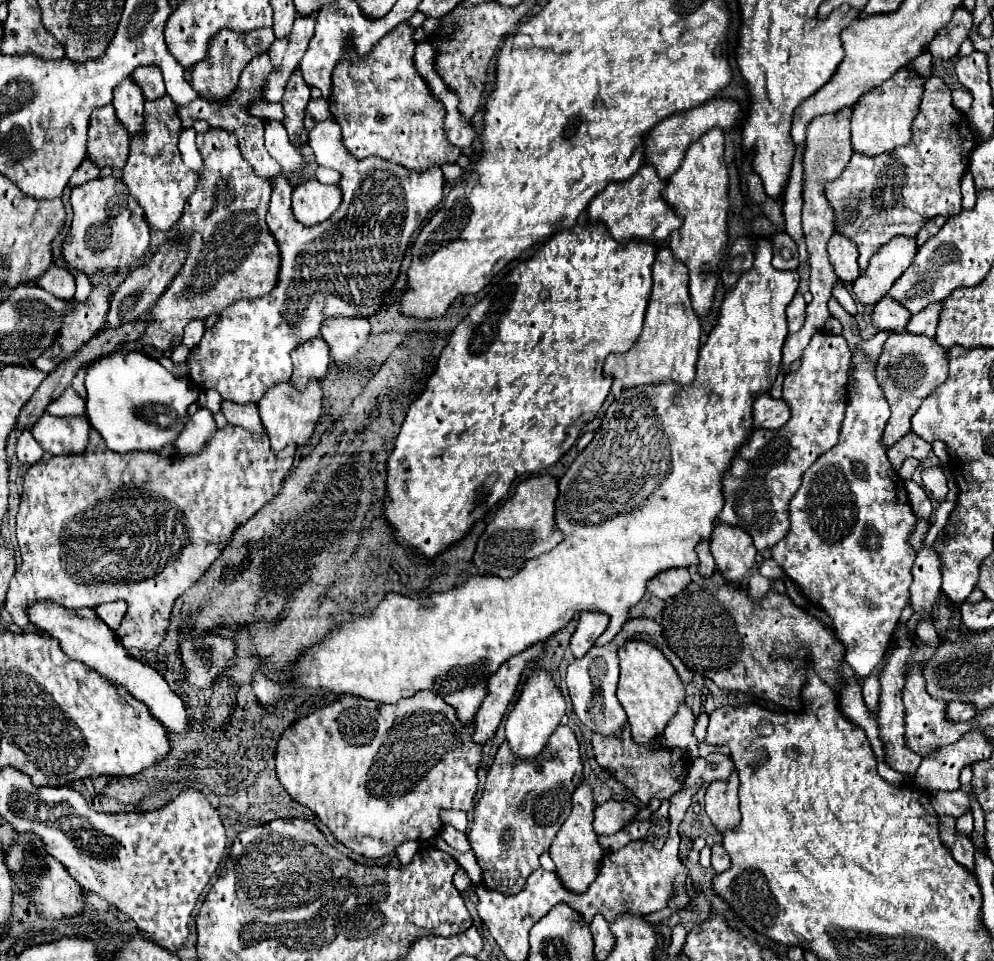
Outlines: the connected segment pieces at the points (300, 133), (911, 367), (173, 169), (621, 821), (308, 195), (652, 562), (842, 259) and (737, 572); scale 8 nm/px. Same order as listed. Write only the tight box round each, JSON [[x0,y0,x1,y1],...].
[[282,69,310,145],[876,333,948,449],[122,95,200,231],[594,801,638,835],[292,179,342,225],[288,239,798,721],[828,233,858,285],[710,523,756,585]]

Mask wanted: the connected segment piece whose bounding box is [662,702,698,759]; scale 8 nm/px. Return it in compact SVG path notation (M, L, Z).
M684 702L682 707L678 709L678 715L674 715L674 719L668 723L668 727L662 733L662 743L664 747L672 749L680 749L684 753L688 753L692 759L698 757L698 739L694 736L693 723L691 723L693 712Z

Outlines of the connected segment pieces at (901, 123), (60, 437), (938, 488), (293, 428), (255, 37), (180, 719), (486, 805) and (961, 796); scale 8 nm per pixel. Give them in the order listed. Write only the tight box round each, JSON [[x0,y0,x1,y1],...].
[[852,69,924,157],[32,413,90,455],[922,467,948,503],[258,381,322,453],[192,29,274,99],[28,603,190,735],[468,725,582,895],[930,791,970,817]]

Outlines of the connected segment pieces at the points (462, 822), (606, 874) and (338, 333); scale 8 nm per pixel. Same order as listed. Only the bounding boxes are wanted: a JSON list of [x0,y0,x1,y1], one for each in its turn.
[[444,811,468,829],[588,783,702,921],[320,319,370,361]]

